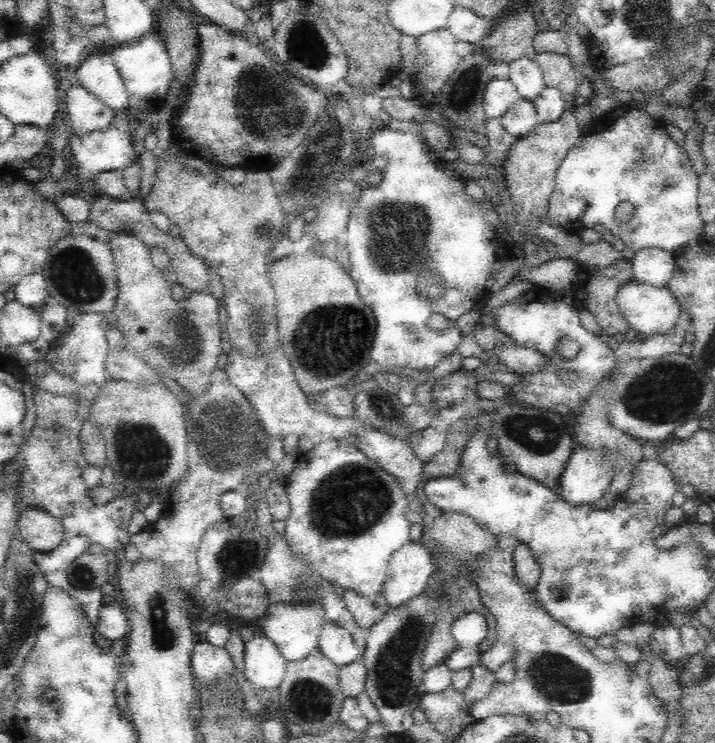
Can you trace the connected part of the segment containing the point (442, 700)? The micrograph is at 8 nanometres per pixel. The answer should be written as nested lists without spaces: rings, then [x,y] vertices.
[[[448,686],[440,693],[426,693],[422,696],[419,707],[424,710],[426,718],[432,724],[443,719],[463,716],[464,693]]]

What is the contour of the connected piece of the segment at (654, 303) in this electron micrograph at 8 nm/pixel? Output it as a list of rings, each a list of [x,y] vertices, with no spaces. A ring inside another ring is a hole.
[[[634,280],[620,286],[615,301],[628,324],[642,334],[668,332],[680,318],[680,305],[667,286],[652,286]]]

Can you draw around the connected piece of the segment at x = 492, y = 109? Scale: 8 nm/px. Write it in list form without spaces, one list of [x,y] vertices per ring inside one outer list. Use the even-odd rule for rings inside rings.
[[[493,78],[483,94],[483,109],[487,119],[499,119],[516,101],[520,93],[510,79]]]

